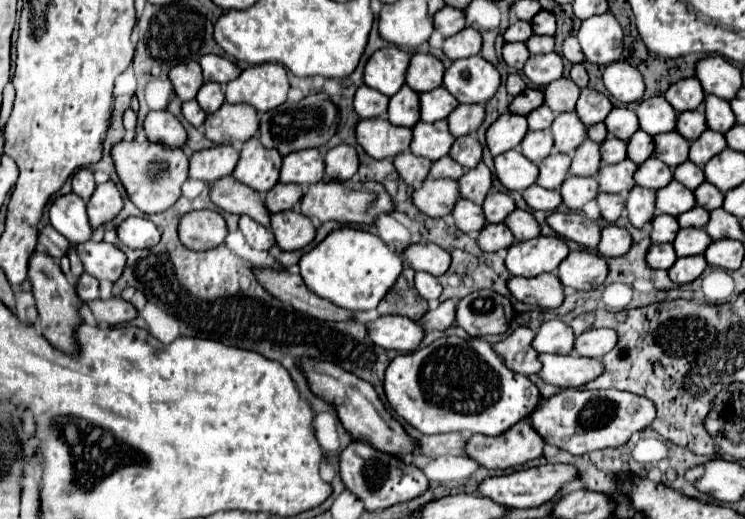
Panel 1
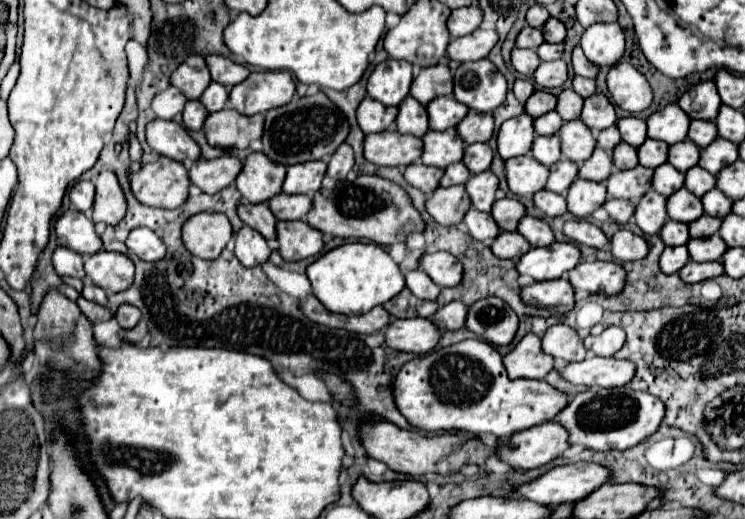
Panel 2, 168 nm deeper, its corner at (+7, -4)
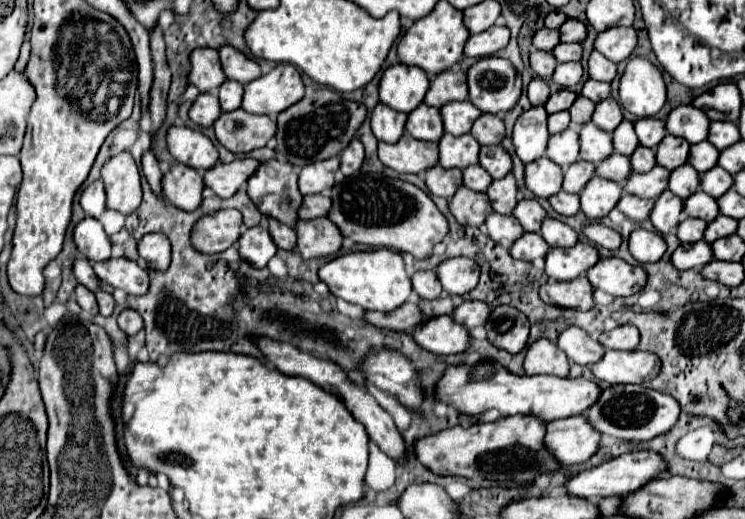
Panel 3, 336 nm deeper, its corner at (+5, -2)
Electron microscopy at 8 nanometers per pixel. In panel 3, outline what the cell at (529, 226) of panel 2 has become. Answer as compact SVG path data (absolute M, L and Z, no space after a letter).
M547 217L547 221L543 221L541 227L541 235L543 239L547 239L547 243L551 247L573 247L579 243L579 235L575 229L571 229L569 225Z

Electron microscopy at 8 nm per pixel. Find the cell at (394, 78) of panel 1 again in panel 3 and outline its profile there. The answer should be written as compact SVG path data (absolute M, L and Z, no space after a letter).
M403 63L393 65L383 73L379 83L381 103L395 111L411 113L423 103L423 97L429 91L429 83L431 81L423 69Z

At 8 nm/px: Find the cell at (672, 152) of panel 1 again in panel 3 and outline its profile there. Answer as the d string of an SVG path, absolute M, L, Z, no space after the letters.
M701 141L699 145L691 145L689 153L689 165L693 165L699 173L707 173L717 165L719 159L719 149L715 149L709 141Z

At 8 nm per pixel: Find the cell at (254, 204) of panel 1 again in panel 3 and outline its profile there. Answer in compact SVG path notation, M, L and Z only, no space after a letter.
M269 217L269 233L271 233L271 237L279 249L285 249L285 251L295 249L295 245L297 245L295 229L291 229L291 227L283 225L281 221L275 221Z

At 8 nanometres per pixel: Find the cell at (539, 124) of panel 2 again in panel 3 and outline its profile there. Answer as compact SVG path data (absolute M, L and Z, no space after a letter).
M559 111L559 113L549 115L549 133L551 135L561 133L567 127L569 127L569 111Z

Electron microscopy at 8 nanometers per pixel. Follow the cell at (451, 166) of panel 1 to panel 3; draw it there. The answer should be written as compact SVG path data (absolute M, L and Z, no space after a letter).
M471 165L471 167L463 169L463 185L473 191L487 191L491 181L493 181L493 177L479 165Z

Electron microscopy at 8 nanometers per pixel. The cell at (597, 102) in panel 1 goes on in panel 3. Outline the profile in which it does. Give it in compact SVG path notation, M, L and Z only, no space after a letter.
M605 99L601 103L597 103L593 119L591 119L597 127L601 127L607 133L613 133L615 127L623 121L623 111L619 107L619 103L615 99Z

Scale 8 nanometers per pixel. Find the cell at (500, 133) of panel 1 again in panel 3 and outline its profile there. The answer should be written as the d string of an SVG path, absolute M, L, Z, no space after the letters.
M531 107L513 127L513 145L523 163L531 163L545 155L549 141L545 107Z

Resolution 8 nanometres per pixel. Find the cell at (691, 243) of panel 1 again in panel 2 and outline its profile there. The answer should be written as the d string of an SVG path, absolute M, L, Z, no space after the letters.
M715 233L705 239L689 239L687 241L687 251L691 261L719 261L721 251L725 251L725 241Z

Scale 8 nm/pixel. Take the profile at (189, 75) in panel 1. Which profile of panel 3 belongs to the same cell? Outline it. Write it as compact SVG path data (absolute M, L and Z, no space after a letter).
M195 49L191 53L191 73L189 73L189 83L199 87L201 93L215 91L227 81L225 71L219 61L219 51L217 49Z

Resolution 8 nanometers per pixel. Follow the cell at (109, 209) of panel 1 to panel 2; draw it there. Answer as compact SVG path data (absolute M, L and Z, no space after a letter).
M113 171L99 173L95 181L95 201L93 201L93 213L91 213L93 223L107 223L115 227L123 219L125 209L127 209L127 203L115 173Z

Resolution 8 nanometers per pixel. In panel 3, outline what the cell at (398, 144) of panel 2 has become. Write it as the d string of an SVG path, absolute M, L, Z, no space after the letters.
M405 133L395 145L379 143L379 159L385 167L399 173L421 173L439 163L439 147L437 143L423 143Z

